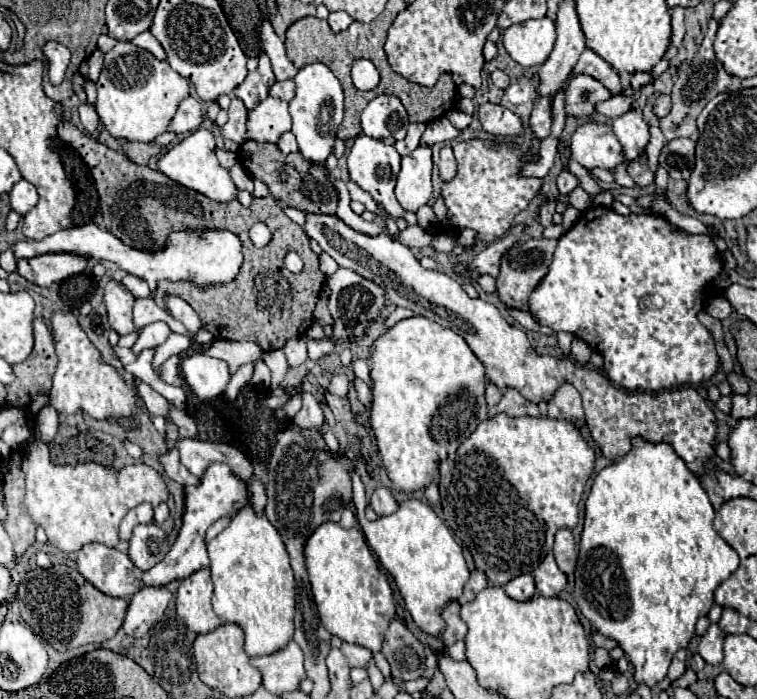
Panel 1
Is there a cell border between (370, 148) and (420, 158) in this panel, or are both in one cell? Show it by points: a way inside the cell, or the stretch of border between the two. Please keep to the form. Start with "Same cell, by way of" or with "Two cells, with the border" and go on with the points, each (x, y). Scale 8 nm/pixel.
Two cells, with the border (401, 156), (401, 168), (397, 177), (395, 195), (402, 208), (410, 214)

